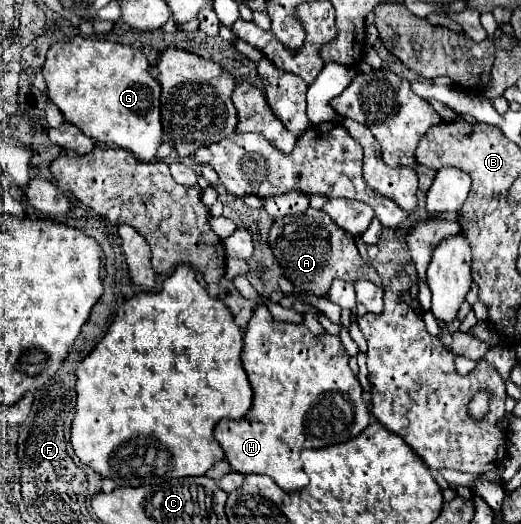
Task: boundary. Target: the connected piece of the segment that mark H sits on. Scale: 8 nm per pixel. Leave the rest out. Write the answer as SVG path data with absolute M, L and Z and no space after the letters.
M258 305L244 333L242 365L254 391L254 401L244 421L222 419L214 427L214 439L224 449L226 461L236 473L268 475L284 491L300 491L308 485L308 475L302 471L300 451L344 443L362 433L370 423L368 407L362 399L362 387L348 367L348 353L336 335L314 337L306 325L276 321L266 305Z

